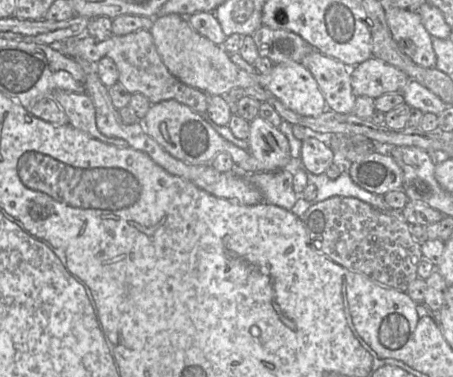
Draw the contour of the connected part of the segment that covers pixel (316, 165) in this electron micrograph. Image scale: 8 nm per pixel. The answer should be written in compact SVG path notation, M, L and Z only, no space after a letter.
M311 137L302 141L300 161L307 173L319 175L335 162L335 154L324 138Z

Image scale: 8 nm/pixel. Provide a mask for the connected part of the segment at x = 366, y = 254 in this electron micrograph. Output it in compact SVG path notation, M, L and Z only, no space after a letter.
M333 196L308 208L301 216L301 221L311 246L352 272L363 274L382 286L404 293L408 285L418 278L417 267L422 259L421 247L413 240L409 224L400 217L400 212L380 211L353 197Z

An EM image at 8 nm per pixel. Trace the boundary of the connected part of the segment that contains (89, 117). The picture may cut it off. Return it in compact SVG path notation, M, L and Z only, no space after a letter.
M57 91L54 99L65 112L69 124L91 137L117 147L129 147L128 143L120 138L106 137L100 133L96 126L95 106L91 97L85 93L74 93L68 91Z

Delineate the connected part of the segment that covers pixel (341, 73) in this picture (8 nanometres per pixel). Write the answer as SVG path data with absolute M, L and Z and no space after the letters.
M313 49L302 62L317 81L327 109L337 113L352 113L356 96L350 81L350 67Z

